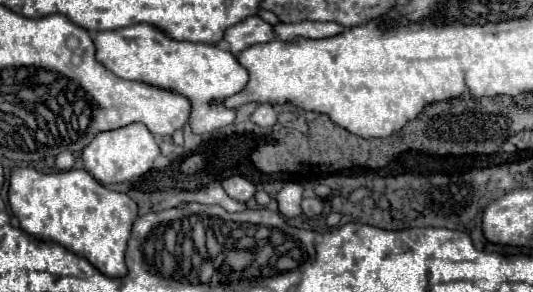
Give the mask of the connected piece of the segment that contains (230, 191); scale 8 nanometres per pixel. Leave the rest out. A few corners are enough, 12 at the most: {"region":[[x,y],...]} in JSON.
{"region":[[242,176],[222,182],[230,198],[248,202],[256,192],[254,184]]}

